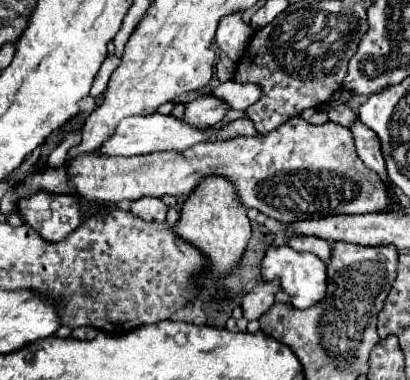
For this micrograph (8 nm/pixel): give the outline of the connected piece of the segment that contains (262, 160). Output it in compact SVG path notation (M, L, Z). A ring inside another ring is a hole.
M294 117L266 135L198 143L182 153L150 153L130 159L80 155L70 161L68 167L48 167L42 173L32 173L22 179L18 197L40 189L68 195L78 193L90 203L124 203L164 195L188 197L204 177L212 175L228 179L244 207L256 207L260 213L282 223L320 219L340 213L376 213L390 209L390 203L394 201L380 177L356 155L354 137L348 127L332 121L312 125L302 117Z

